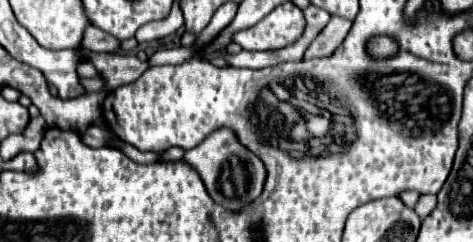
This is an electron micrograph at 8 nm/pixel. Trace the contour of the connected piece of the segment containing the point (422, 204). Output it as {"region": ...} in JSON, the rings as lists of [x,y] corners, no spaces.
{"region":[[[422,195],[420,197],[420,201],[416,203],[416,207],[414,207],[414,211],[420,215],[420,219],[424,219],[426,215],[430,215],[432,211],[434,211],[434,207],[436,207],[436,203],[438,203],[438,199],[436,199],[436,195]]]}

